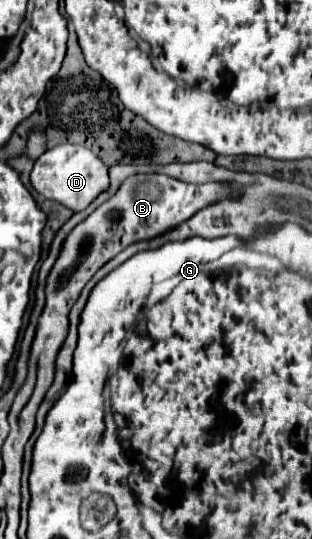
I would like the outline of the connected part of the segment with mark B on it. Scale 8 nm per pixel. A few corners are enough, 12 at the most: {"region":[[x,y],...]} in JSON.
{"region":[[136,174],[66,238],[38,330],[68,328],[86,282],[230,184]]}

